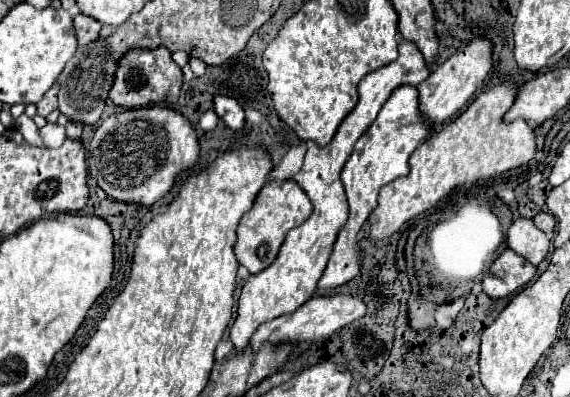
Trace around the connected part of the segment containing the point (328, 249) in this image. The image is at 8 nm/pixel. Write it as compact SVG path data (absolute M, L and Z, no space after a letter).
M401 40L399 58L395 62L367 74L359 82L359 102L357 102L355 110L343 120L343 124L339 126L333 140L325 148L317 146L315 142L307 142L305 162L301 166L301 170L295 174L295 182L309 196L309 200L313 204L313 214L299 228L293 228L287 234L277 260L263 272L249 276L247 282L243 284L241 296L239 296L237 318L229 332L229 340L235 350L243 350L249 344L249 340L259 324L273 320L277 316L295 312L299 306L303 306L313 296L317 282L329 262L329 254L333 252L333 242L335 242L341 226L345 226L345 222L347 222L349 206L345 202L345 190L343 190L341 178L339 178L345 160L351 156L351 150L353 150L357 138L375 120L377 112L381 110L383 102L387 102L389 94L401 84L417 86L427 76L429 76L429 68L425 66L421 50L413 42Z

